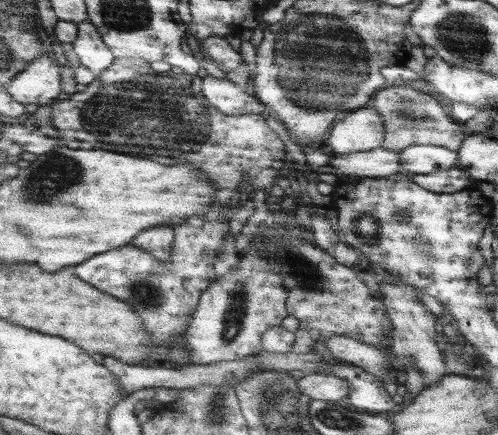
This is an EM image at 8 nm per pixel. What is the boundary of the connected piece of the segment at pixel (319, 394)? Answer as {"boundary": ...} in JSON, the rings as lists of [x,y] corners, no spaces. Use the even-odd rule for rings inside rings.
{"boundary":[[[311,373],[297,380],[297,391],[310,401],[341,404],[347,396],[347,383],[329,373]]]}

